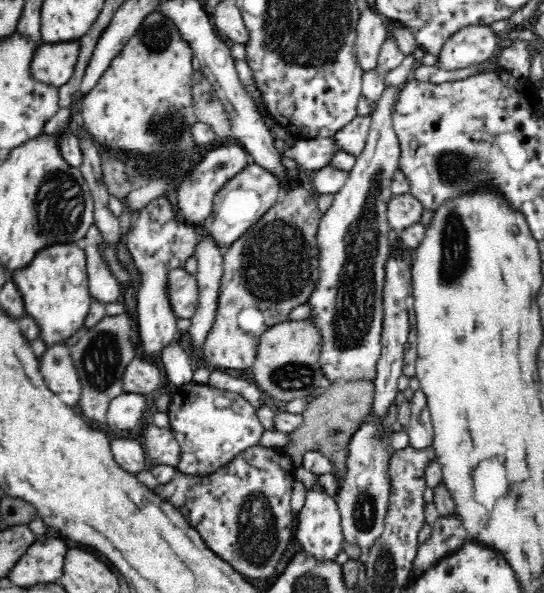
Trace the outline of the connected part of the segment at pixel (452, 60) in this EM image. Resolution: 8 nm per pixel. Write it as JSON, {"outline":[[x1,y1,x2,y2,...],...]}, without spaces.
{"outline":[[467,25,445,43,437,67,444,71,469,68,497,57,500,35,489,25]]}

